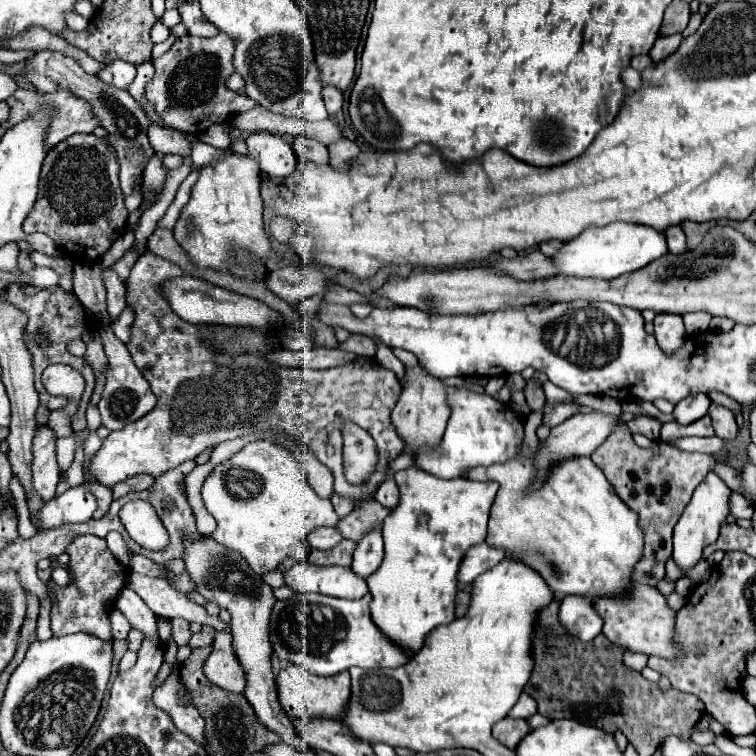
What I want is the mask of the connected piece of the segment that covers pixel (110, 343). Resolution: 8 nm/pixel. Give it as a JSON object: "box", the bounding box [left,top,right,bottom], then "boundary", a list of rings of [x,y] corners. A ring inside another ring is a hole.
{"box":[98,326,156,430],"boundary":[[[110,326],[102,330],[102,342],[110,360],[110,368],[106,370],[106,386],[102,390],[102,398],[98,402],[100,408],[100,416],[102,416],[102,426],[106,426],[108,430],[122,430],[124,426],[136,422],[138,418],[142,418],[144,414],[148,414],[154,404],[156,404],[156,396],[152,394],[146,378],[142,376],[142,372],[136,368],[136,364],[132,362],[132,356],[128,354],[128,348],[112,334]]]}

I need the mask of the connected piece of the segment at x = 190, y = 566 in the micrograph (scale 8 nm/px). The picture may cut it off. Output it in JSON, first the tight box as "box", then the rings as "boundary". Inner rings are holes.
{"box":[182,534,308,750],"boundary":[[[182,534],[182,542],[184,542],[186,570],[192,582],[196,582],[196,592],[200,592],[208,602],[220,608],[226,608],[232,614],[230,624],[232,624],[232,636],[234,636],[234,652],[246,670],[246,680],[248,680],[244,696],[254,706],[258,720],[266,728],[276,732],[282,738],[282,742],[298,750],[308,750],[308,746],[304,744],[304,740],[298,736],[296,728],[284,714],[276,694],[276,682],[274,682],[272,664],[270,664],[272,646],[268,640],[268,620],[270,620],[272,606],[276,602],[272,588],[262,580],[262,576],[252,574],[252,568],[240,558],[240,554],[232,550],[224,550],[224,546],[220,546],[214,538],[202,534],[200,542],[192,542],[186,534]]]}

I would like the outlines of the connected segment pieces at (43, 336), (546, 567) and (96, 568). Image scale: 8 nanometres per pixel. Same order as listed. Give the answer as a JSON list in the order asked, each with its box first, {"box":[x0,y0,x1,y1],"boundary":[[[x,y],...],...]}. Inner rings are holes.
[{"box":[6,284,94,430],"boundary":[[[12,284],[10,288],[6,288],[6,298],[16,304],[20,310],[24,310],[28,314],[28,326],[26,326],[26,342],[28,342],[28,350],[32,352],[34,356],[34,376],[36,376],[36,390],[40,394],[40,404],[46,406],[48,410],[56,410],[56,408],[62,408],[66,402],[64,402],[64,396],[52,396],[46,392],[46,388],[42,386],[40,382],[40,376],[44,372],[46,366],[50,364],[56,364],[56,362],[62,362],[62,364],[68,364],[72,366],[74,370],[82,372],[84,380],[86,380],[86,388],[84,388],[84,394],[80,398],[80,404],[78,404],[78,412],[76,416],[82,420],[82,430],[86,426],[86,418],[84,418],[84,412],[86,412],[86,406],[90,402],[90,396],[92,396],[92,390],[94,390],[94,374],[92,374],[92,368],[84,362],[84,358],[76,358],[72,356],[68,350],[66,350],[66,344],[70,338],[78,338],[82,336],[84,332],[84,322],[88,322],[88,316],[84,312],[84,308],[80,306],[80,302],[76,302],[74,296],[66,294],[60,286],[52,286],[52,290],[40,290],[40,288],[30,288],[30,286],[22,286],[22,284]]]},{"box":[466,452,644,598],"boundary":[[[518,452],[516,458],[504,464],[474,468],[466,474],[466,478],[472,480],[496,480],[500,484],[498,496],[490,512],[488,538],[486,538],[488,544],[502,548],[506,556],[518,558],[530,568],[534,568],[538,574],[542,574],[542,578],[550,584],[554,594],[562,594],[562,596],[580,594],[590,598],[626,596],[632,586],[632,570],[640,560],[644,548],[642,530],[638,526],[638,514],[620,500],[620,496],[604,478],[600,468],[586,456],[556,464],[548,472],[542,490],[536,490],[534,494],[526,494],[526,488],[534,478],[532,474],[536,472],[532,460],[534,458],[522,458],[522,452]]]},{"box":[50,536,128,640],"boundary":[[[80,536],[68,548],[66,554],[70,556],[70,570],[76,574],[76,582],[68,588],[58,588],[52,582],[52,590],[56,592],[56,606],[50,612],[50,628],[54,636],[86,632],[100,640],[110,640],[110,618],[106,614],[106,606],[116,602],[116,594],[126,584],[128,570],[112,556],[106,546],[104,538],[98,536]]]}]

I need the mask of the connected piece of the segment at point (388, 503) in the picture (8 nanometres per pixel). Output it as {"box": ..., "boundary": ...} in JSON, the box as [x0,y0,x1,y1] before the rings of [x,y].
{"box":[376,478,400,508],"boundary":[[[388,478],[380,488],[378,488],[378,492],[376,492],[376,500],[382,504],[382,506],[386,506],[386,508],[396,508],[398,506],[398,500],[400,498],[400,492],[398,492],[398,486],[396,486],[396,482],[394,482],[394,478]]]}

